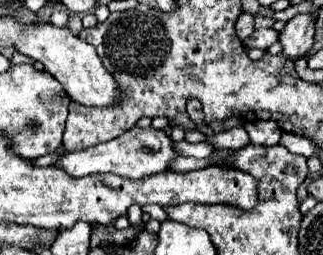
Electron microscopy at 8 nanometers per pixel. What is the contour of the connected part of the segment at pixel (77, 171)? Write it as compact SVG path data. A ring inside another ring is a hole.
M133 127L133 129L125 131L123 135L119 135L119 139L99 143L99 145L83 149L83 151L63 151L63 155L55 161L55 167L63 169L65 173L69 173L73 177L83 177L83 175L91 175L91 173L115 173L115 175L121 175L121 177L127 177L127 179L141 179L141 177L147 177L147 175L153 175L153 173L167 171L167 165L175 157L177 157L177 153L173 151L173 141L163 131L153 129L153 127L147 127L147 129ZM141 133L155 135L155 139L159 141L155 151L147 149L141 143Z

